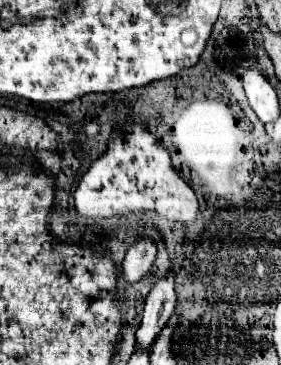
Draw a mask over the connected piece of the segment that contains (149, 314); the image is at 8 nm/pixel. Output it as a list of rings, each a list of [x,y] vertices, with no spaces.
[[[167,272],[165,278],[159,278],[151,286],[151,292],[145,298],[143,320],[137,330],[137,348],[153,346],[153,338],[157,338],[159,330],[175,312],[175,302],[177,302],[175,278],[173,278],[173,272]]]

